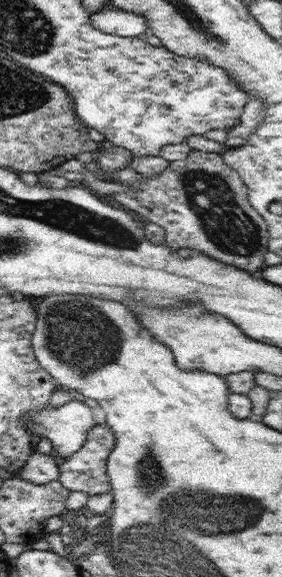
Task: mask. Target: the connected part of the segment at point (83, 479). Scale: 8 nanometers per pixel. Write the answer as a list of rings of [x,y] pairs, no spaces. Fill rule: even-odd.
[[[99,418],[97,426],[87,433],[85,444],[59,466],[59,482],[70,491],[86,492],[88,496],[109,492],[106,462],[115,442],[111,427]]]

